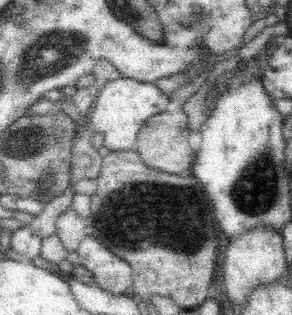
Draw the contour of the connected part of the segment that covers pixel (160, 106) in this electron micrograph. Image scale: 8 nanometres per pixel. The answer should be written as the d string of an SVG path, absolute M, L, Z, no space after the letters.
M121 76L108 81L100 92L95 93L91 110L87 115L92 133L103 136L102 146L111 152L137 150L136 139L143 124L152 116L165 111L169 97L154 83L143 83Z

